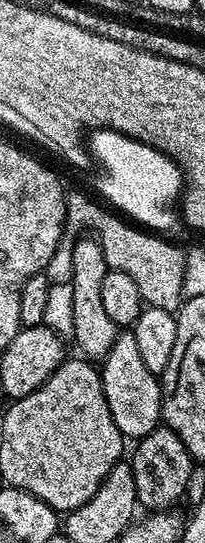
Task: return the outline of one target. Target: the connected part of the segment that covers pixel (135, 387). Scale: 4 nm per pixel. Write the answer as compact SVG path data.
M120 330L113 349L101 360L101 374L109 413L113 413L113 421L124 440L138 441L153 433L163 417L163 388L160 376L154 375L145 361L141 361L134 330Z

